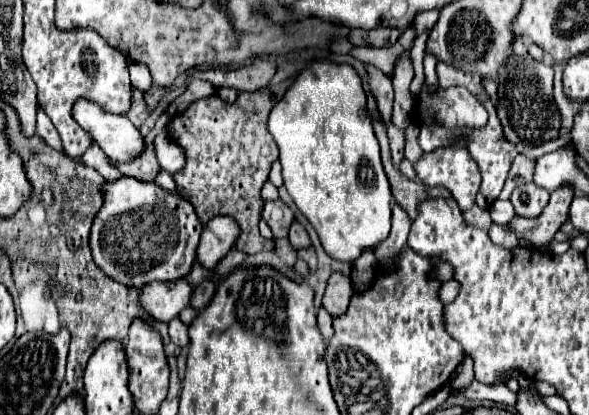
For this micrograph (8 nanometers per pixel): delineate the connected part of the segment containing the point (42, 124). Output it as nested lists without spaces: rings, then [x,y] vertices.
[[[39,107],[39,111],[37,111],[37,135],[39,135],[39,137],[43,137],[43,139],[47,141],[47,145],[51,145],[53,149],[61,151],[59,135],[57,135],[57,131],[55,131],[55,127],[53,127],[51,119],[43,113],[43,109],[41,109],[41,107]]]

